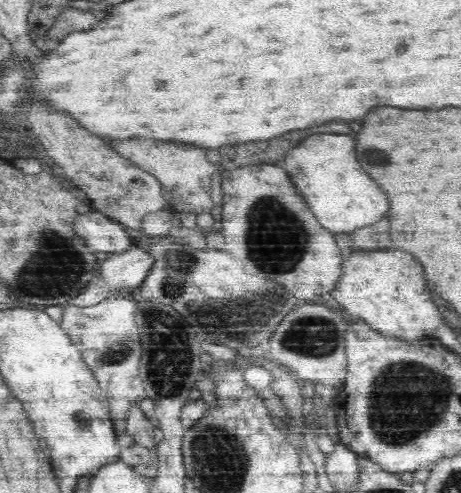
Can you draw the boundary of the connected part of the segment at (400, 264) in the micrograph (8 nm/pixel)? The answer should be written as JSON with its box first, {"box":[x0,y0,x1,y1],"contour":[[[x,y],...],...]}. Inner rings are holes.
{"box":[331,249,441,343],"contour":[[[403,249],[350,253],[343,262],[342,280],[331,295],[342,305],[348,317],[349,313],[357,313],[367,321],[370,329],[388,339],[404,343],[417,341],[433,336],[441,323],[441,311],[433,299],[429,299],[431,295],[427,295],[423,267]]]}

